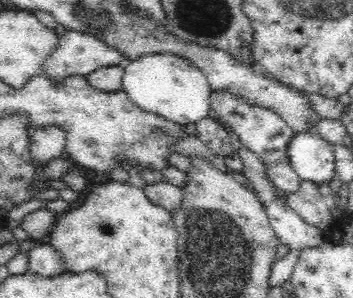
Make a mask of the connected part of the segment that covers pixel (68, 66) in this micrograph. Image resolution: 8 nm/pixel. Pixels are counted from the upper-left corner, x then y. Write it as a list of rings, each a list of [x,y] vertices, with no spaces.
[[[68,30],[59,37],[57,48],[43,61],[40,72],[46,72],[48,78],[57,84],[66,76],[79,75],[87,77],[93,71],[101,67],[110,67],[123,64],[123,54],[118,48],[111,47],[96,36],[88,35],[86,32]]]

